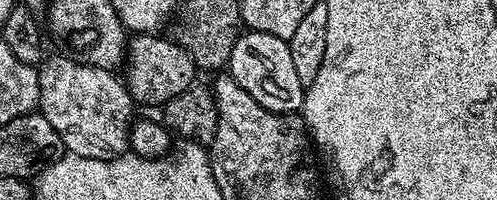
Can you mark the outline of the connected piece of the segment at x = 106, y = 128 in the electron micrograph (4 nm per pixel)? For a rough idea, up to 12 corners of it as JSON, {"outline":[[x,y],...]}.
{"outline":[[73,56],[37,66],[38,109],[67,154],[131,144],[123,78]]}

